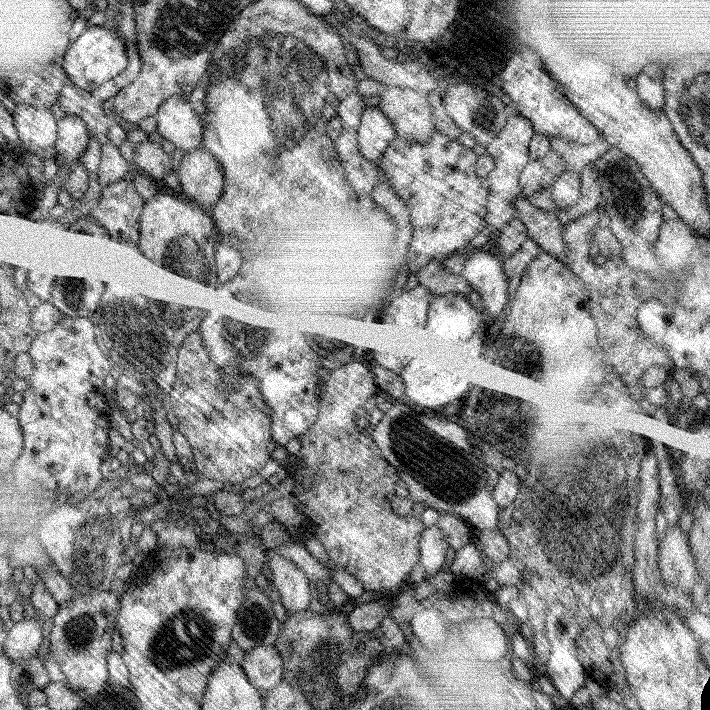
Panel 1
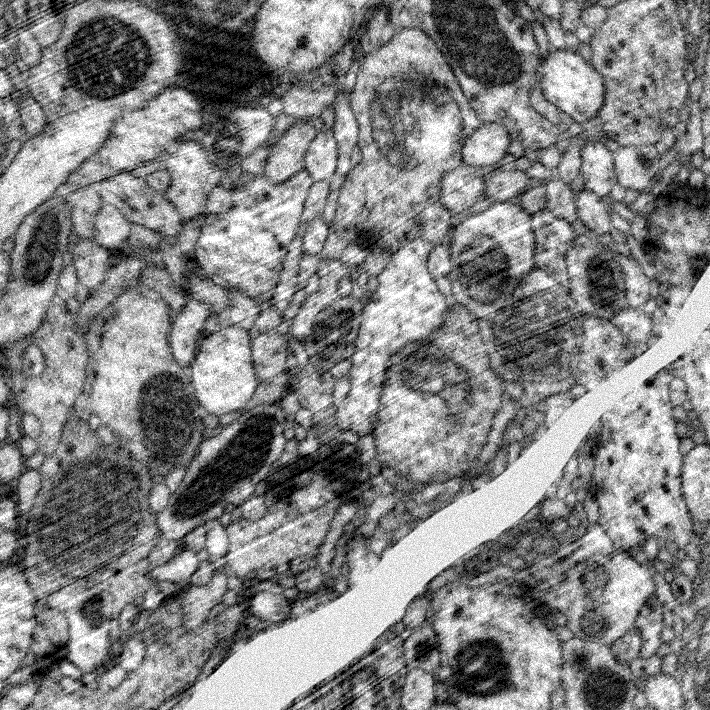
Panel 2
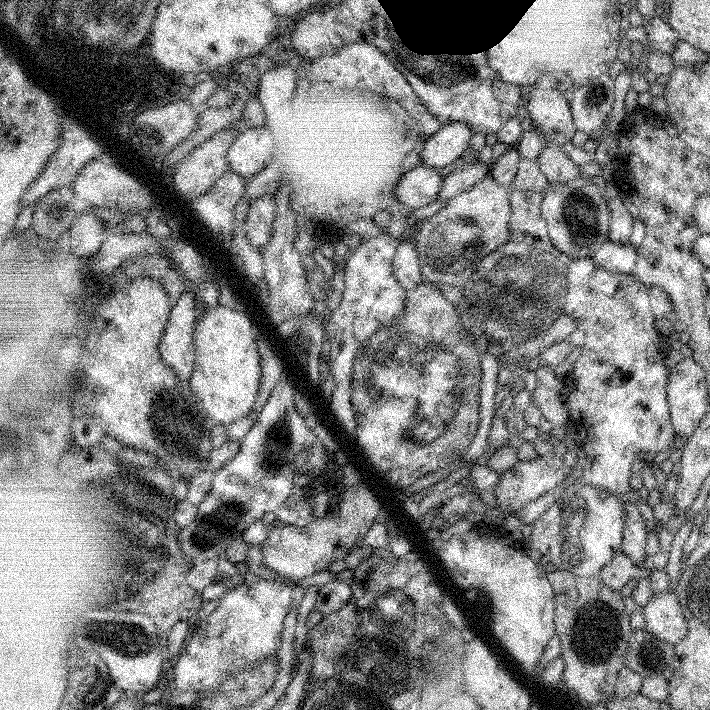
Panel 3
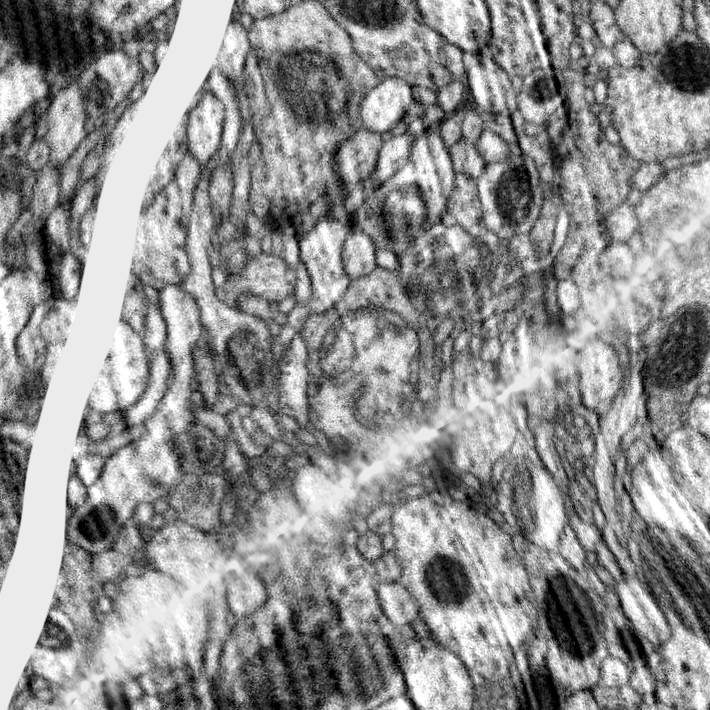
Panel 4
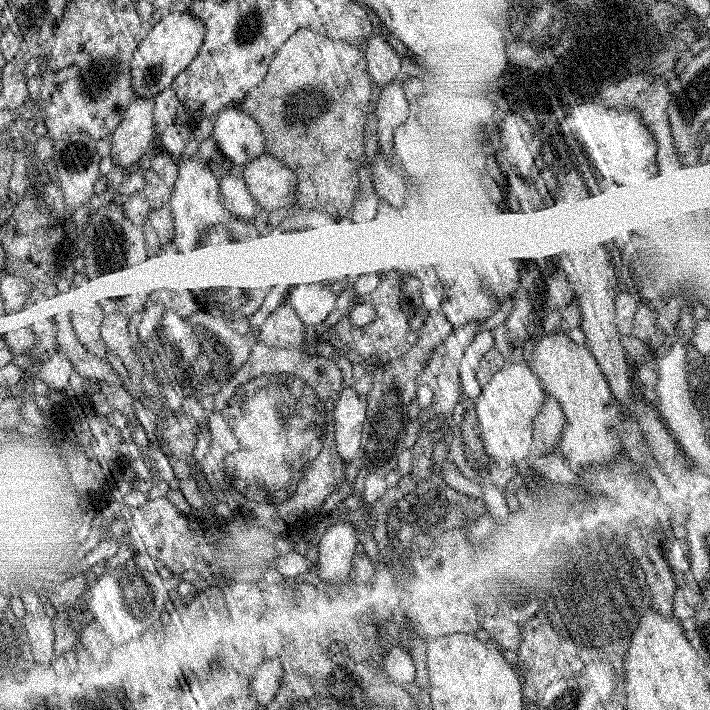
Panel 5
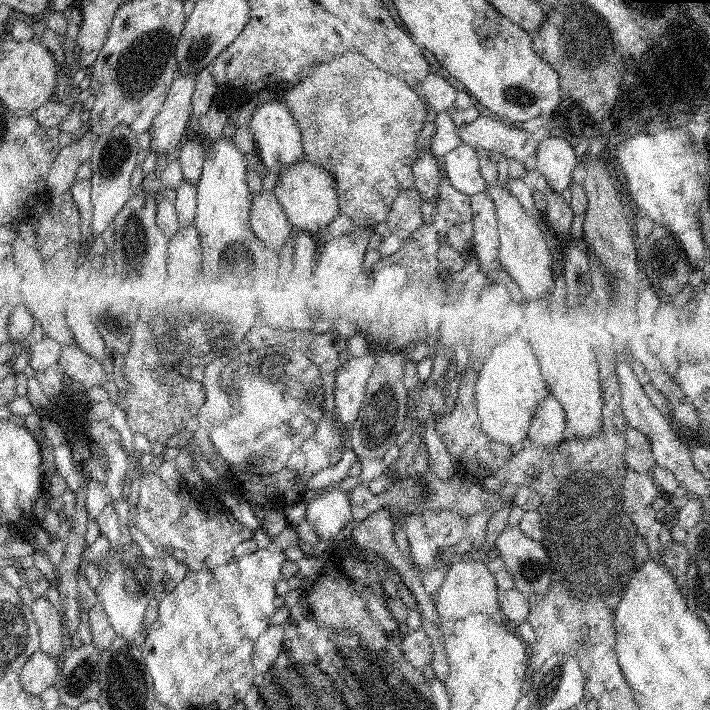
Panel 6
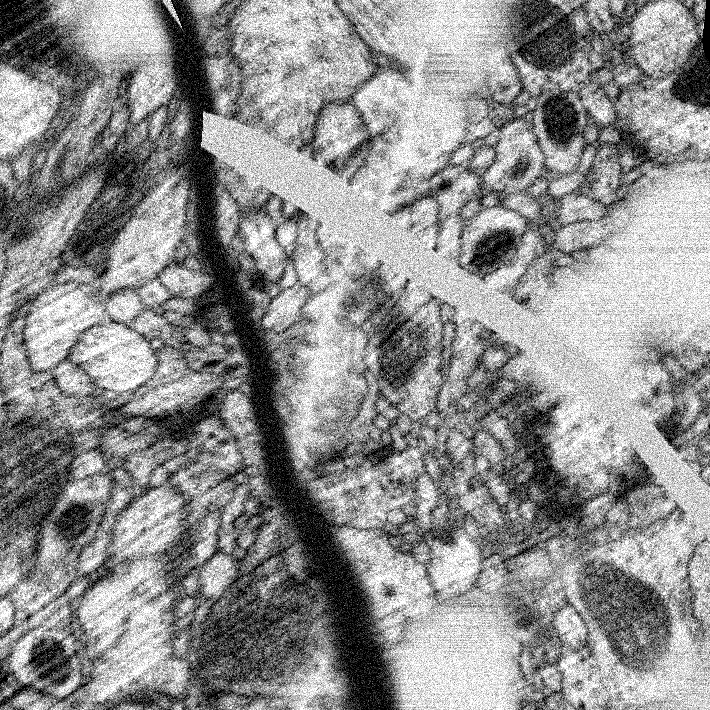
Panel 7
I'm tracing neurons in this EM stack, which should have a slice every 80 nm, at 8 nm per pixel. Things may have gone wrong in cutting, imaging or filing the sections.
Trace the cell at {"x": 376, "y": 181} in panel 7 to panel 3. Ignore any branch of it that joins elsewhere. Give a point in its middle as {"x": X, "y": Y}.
{"x": 461, "y": 180}

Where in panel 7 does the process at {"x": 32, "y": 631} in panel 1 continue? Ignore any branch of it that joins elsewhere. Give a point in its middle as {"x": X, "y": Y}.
{"x": 572, "y": 631}

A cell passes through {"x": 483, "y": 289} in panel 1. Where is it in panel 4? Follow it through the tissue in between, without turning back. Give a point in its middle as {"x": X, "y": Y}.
{"x": 32, "y": 346}

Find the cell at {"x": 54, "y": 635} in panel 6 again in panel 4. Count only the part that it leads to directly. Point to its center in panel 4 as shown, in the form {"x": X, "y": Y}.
{"x": 624, "y": 409}

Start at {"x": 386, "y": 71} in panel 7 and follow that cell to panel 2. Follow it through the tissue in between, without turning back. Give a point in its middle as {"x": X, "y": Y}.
{"x": 486, "y": 147}

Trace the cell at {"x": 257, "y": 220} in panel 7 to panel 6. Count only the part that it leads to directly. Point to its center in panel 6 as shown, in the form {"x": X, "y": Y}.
{"x": 338, "y": 264}

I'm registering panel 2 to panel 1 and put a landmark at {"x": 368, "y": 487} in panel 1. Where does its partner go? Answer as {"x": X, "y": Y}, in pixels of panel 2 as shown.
{"x": 287, "y": 490}

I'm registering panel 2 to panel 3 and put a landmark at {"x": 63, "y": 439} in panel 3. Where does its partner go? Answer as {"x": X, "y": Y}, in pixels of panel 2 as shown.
{"x": 59, "y": 410}

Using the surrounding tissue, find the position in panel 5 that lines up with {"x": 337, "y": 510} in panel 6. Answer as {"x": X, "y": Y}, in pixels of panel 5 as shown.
{"x": 346, "y": 535}

